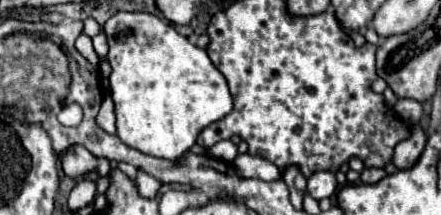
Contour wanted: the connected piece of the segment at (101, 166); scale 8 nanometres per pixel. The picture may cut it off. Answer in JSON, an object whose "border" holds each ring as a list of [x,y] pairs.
{"border":[[[74,145],[62,155],[62,169],[70,179],[80,179],[90,171],[96,171],[98,177],[106,177],[110,173],[110,161],[90,155],[82,145]]]}

